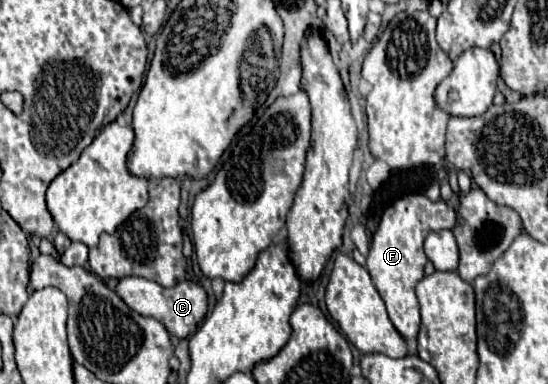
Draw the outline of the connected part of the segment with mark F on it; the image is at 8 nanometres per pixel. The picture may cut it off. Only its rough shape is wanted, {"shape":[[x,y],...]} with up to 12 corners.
{"shape":[[425,195],[385,209],[367,271],[407,343],[419,331],[423,241],[457,213]]}

